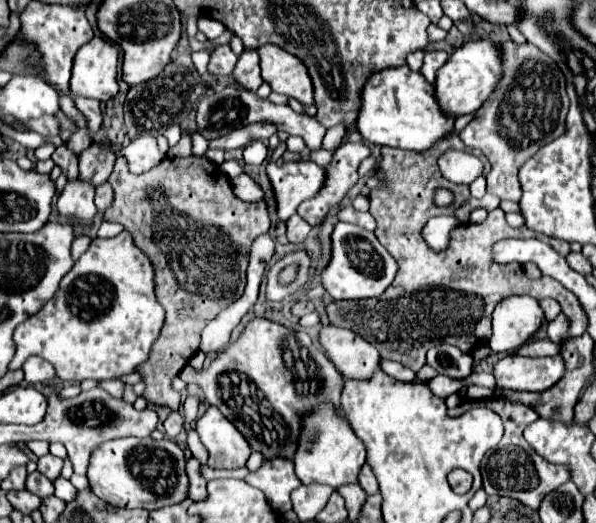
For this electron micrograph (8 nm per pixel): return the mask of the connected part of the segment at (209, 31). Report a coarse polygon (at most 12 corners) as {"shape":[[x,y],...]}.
{"shape":[[199,17],[197,27],[207,39],[215,39],[225,25]]}

